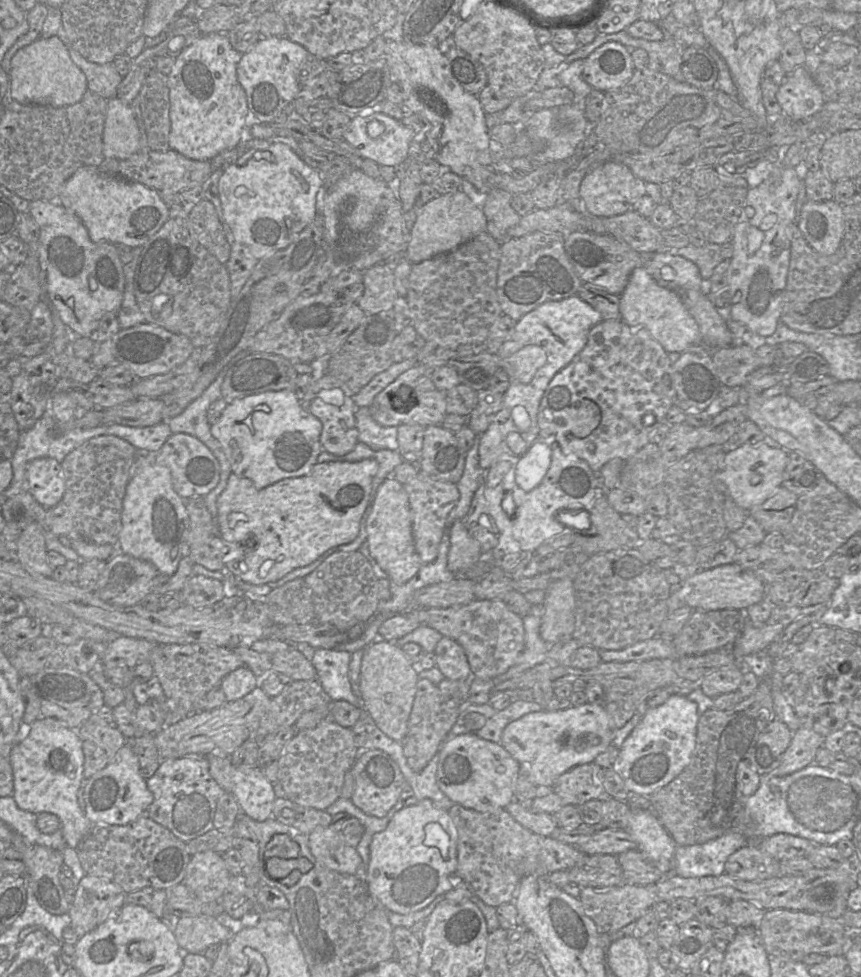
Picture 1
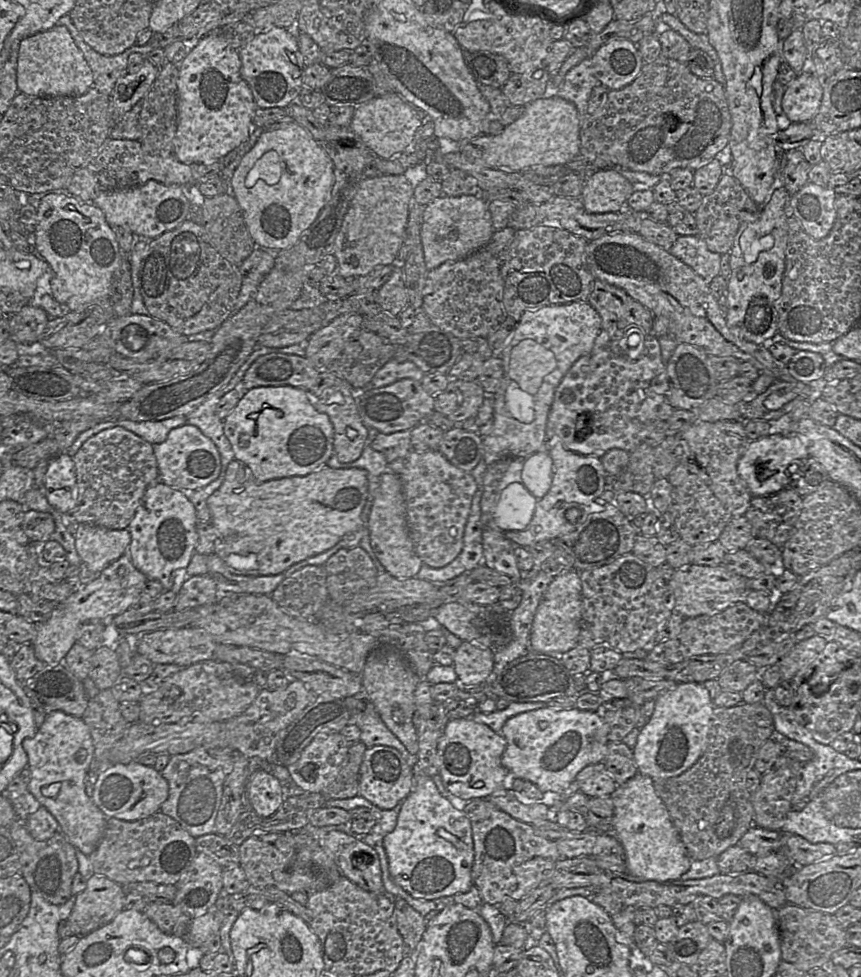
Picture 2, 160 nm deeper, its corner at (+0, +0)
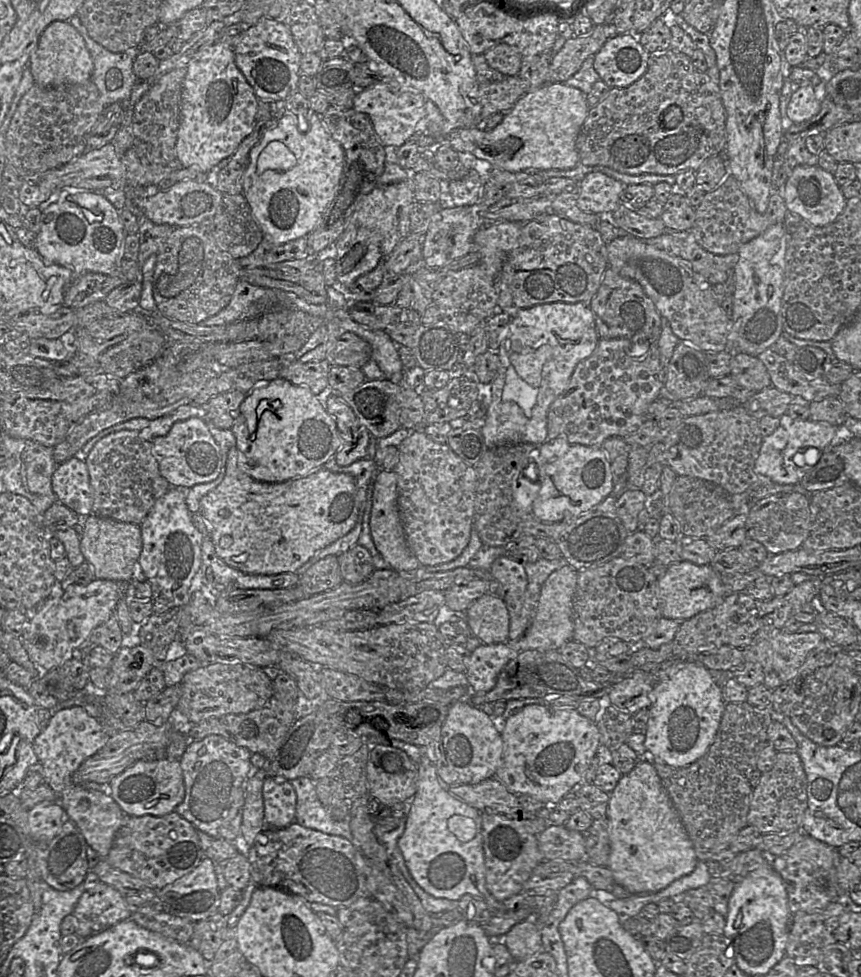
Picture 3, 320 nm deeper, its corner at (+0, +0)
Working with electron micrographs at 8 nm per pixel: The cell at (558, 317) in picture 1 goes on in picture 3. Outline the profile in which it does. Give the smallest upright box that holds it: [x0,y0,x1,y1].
[480,302,599,448]

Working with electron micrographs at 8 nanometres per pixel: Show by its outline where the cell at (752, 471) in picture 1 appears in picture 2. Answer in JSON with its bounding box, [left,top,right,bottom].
[738,431,810,497]

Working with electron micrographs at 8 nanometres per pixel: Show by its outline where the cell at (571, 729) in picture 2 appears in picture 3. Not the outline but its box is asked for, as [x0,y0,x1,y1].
[494,705,601,805]

